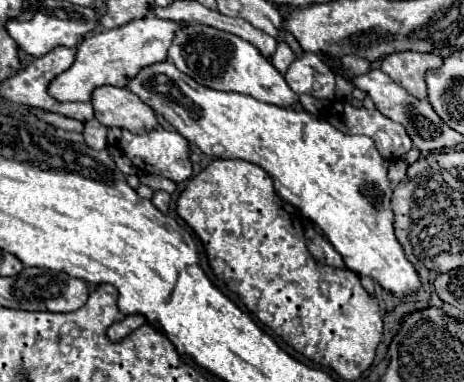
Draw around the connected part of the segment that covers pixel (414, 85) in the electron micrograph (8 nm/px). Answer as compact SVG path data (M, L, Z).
M391 53L389 57L381 59L381 71L387 73L397 85L401 85L411 95L425 99L427 85L425 85L425 71L439 67L443 59L433 53Z

